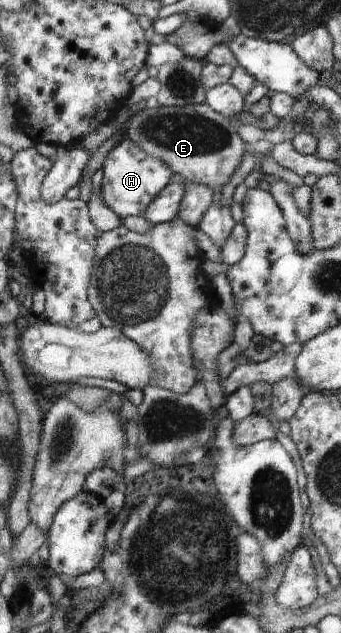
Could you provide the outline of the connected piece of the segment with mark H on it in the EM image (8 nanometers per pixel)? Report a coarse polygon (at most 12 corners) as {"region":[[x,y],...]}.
{"region":[[127,136],[101,168],[101,197],[142,216],[171,167]]}

